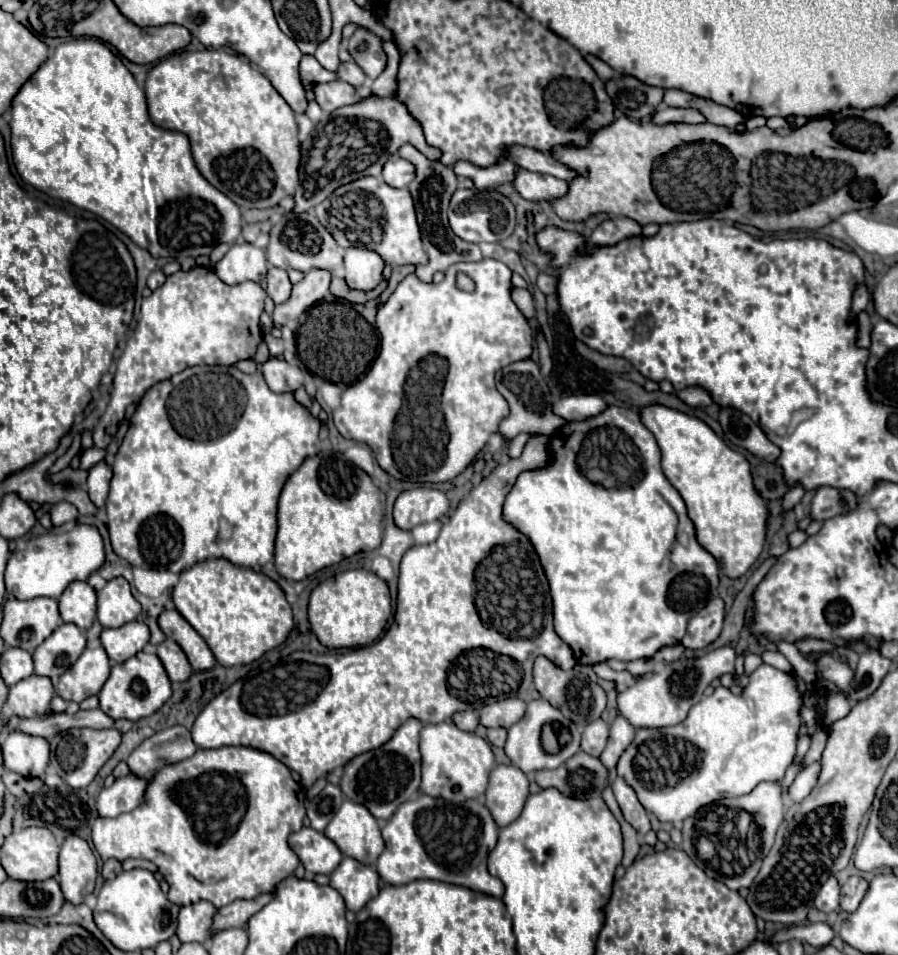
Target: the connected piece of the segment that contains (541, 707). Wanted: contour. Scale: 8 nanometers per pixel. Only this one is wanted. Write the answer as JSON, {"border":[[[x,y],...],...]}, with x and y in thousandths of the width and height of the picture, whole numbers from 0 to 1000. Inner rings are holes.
{"border":[[[601,731],[601,733],[592,733],[588,737],[588,743],[584,748],[581,754],[577,754],[577,758],[568,760],[566,762],[566,775],[563,775],[563,781],[561,781],[561,787],[563,792],[570,796],[572,802],[577,802],[581,808],[597,808],[597,806],[604,806],[604,804],[621,804],[621,800],[628,800],[633,794],[637,794],[641,787],[646,785],[646,764],[641,762],[639,756],[630,754],[626,750],[626,746],[621,746],[621,741],[617,741],[610,733]],[[612,756],[626,756],[628,764],[633,766],[628,773],[626,773],[626,783],[624,787],[619,790],[610,790],[606,783],[604,783],[604,777],[601,777],[601,766],[604,766],[604,760],[606,758],[612,758]]]}

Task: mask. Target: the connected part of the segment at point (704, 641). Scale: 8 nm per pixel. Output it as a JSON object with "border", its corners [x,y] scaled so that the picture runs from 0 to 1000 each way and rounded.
{"border":[[[797,624],[786,632],[786,637],[782,637],[782,641],[777,641],[768,649],[759,674],[768,681],[782,681],[791,676],[802,666],[804,651],[806,651],[806,630]]]}

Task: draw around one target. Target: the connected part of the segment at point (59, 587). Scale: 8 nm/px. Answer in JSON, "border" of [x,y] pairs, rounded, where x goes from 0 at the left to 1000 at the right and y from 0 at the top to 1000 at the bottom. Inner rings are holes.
{"border":[[[85,549],[69,559],[49,559],[31,565],[27,576],[16,576],[7,593],[7,620],[20,628],[36,628],[42,624],[62,626],[82,607],[96,607],[116,588],[114,561],[105,551]]]}

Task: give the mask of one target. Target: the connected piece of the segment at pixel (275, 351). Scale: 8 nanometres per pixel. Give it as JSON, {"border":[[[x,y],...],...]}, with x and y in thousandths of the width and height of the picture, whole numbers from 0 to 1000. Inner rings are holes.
{"border":[[[296,350],[294,352],[294,358],[301,364],[301,373],[305,373],[305,375],[312,375],[314,373],[314,369],[316,369],[316,356],[314,354],[307,354],[303,350]]]}

